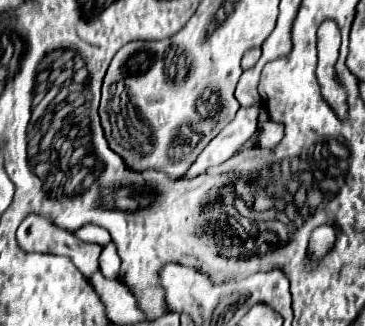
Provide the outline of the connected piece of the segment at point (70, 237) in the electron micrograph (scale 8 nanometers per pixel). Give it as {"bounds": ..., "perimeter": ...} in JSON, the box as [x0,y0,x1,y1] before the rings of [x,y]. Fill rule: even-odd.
{"bounds":[17,215,101,279],"perimeter":[[[29,215],[19,225],[17,243],[27,253],[53,253],[69,257],[87,279],[99,271],[97,257],[101,253],[101,247],[83,243],[73,233],[59,229],[43,215]]]}

